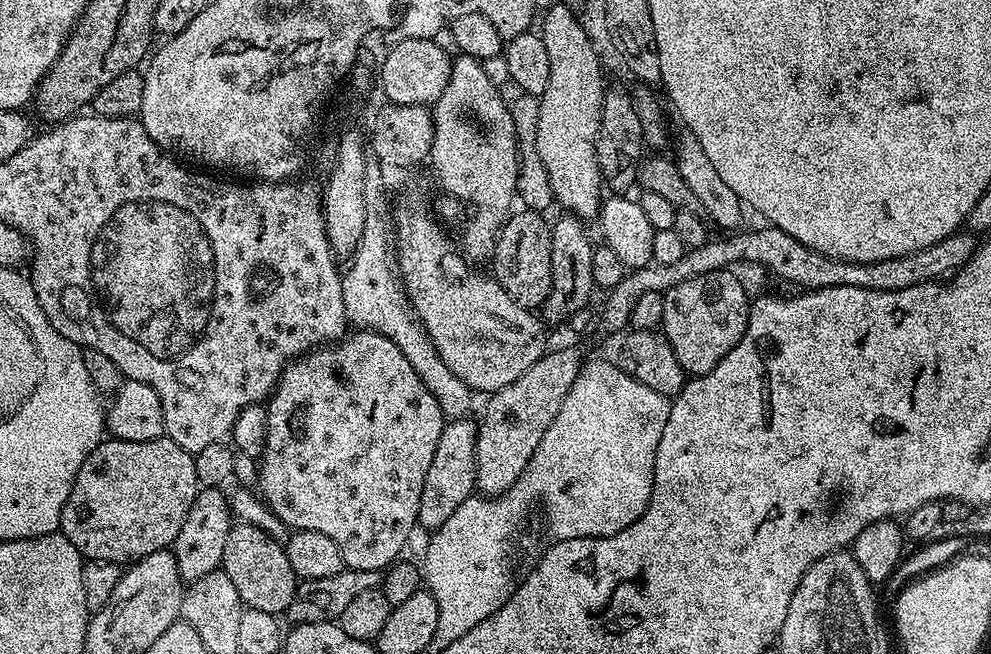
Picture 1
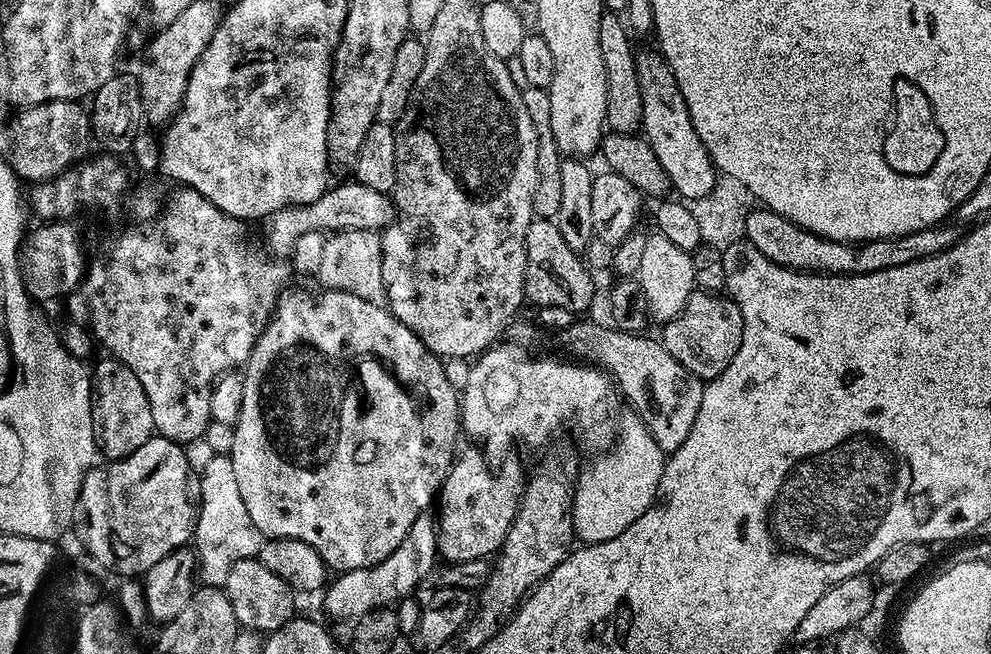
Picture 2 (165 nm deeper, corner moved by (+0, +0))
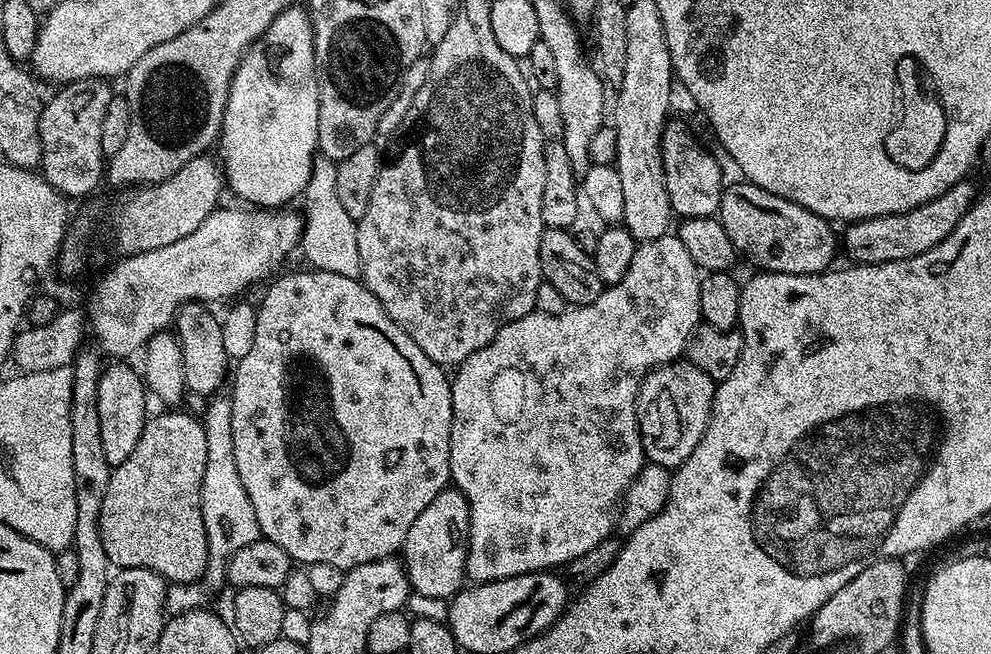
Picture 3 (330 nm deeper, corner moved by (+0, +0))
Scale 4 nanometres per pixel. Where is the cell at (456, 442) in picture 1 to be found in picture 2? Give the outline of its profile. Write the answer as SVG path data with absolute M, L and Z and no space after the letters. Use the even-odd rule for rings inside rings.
M431 511L418 514L418 518L414 518L414 526L410 526L406 538L402 538L398 550L394 550L390 558L382 558L382 562L369 568L339 573L327 585L323 593L325 610L336 620L352 622L362 614L373 612L375 608L387 608L411 597L415 593L412 591L431 577L432 568L438 562L439 533L437 517Z

